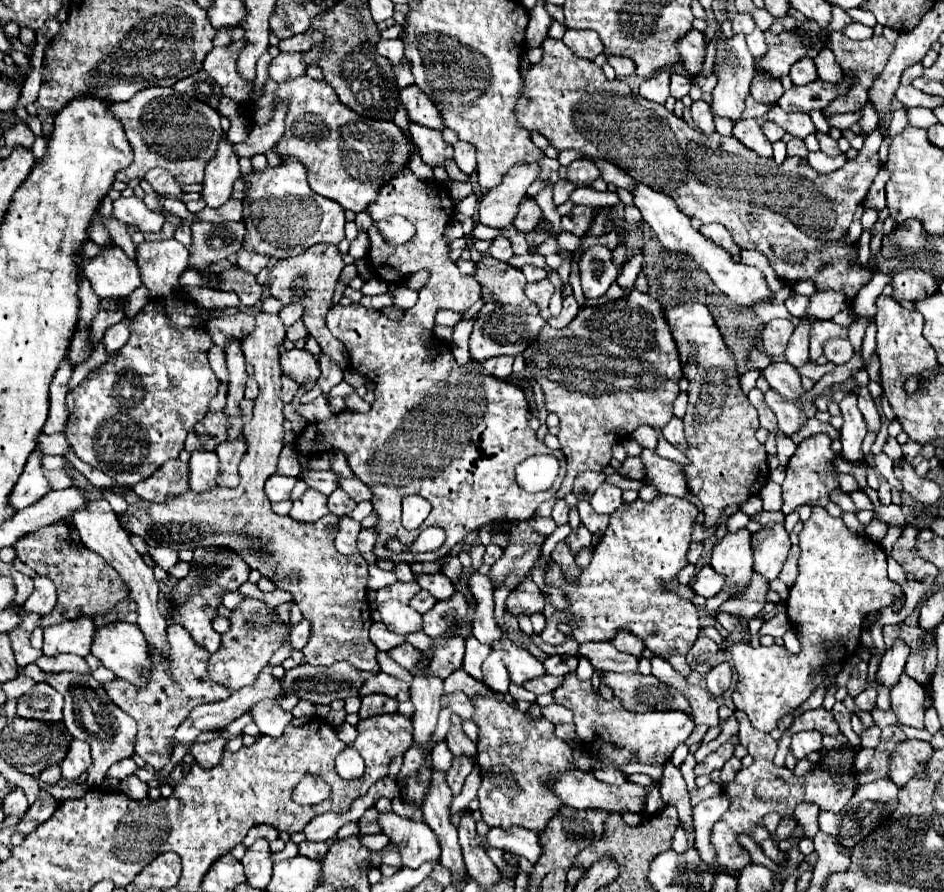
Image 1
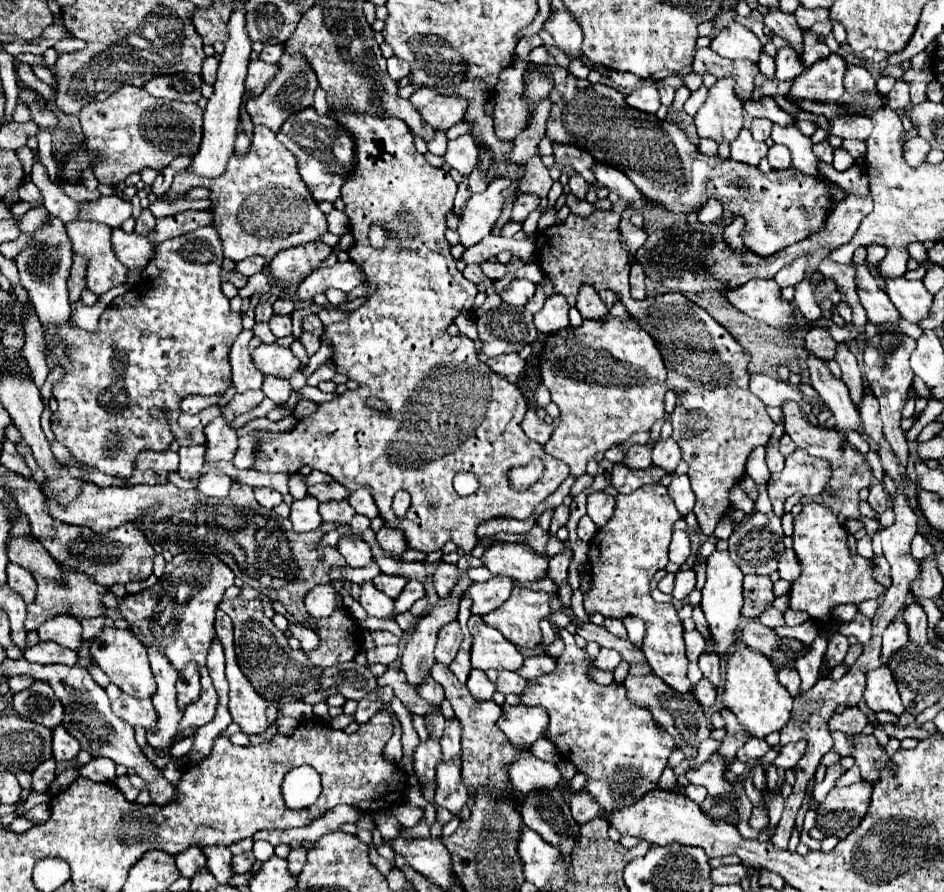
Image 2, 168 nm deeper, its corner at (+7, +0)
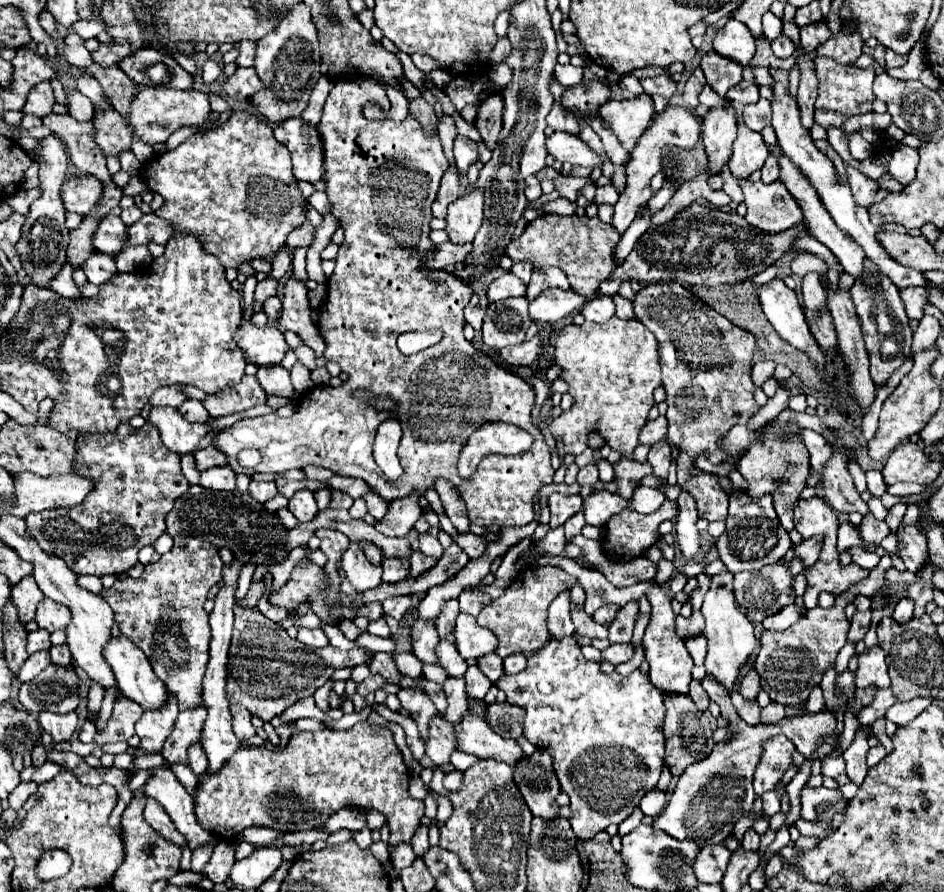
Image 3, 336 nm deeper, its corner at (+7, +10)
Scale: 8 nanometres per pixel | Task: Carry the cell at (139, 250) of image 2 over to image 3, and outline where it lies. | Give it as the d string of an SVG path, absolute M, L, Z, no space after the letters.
M108 214L94 234L94 246L100 252L106 252L110 256L118 256L122 248L126 246L126 224L114 214Z

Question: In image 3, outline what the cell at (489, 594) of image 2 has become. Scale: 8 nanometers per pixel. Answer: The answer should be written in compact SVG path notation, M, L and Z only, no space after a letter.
M464 590L458 600L460 600L460 610L472 616L478 616L478 612L492 602L492 598L487 594L472 592L472 590Z

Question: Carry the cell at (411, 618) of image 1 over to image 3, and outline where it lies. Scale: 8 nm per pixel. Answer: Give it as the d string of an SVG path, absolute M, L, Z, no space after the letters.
M350 542L348 550L342 556L342 570L346 572L350 584L358 590L358 592L366 592L372 588L378 588L382 584L382 568L374 566L366 560L366 556L362 554L362 550Z

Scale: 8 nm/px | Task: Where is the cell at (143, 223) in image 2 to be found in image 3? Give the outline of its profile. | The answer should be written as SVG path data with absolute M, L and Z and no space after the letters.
M132 206L132 208L126 208L120 218L122 218L122 222L124 222L126 226L130 226L130 224L138 222L142 216L144 216L144 212L142 212L138 206Z

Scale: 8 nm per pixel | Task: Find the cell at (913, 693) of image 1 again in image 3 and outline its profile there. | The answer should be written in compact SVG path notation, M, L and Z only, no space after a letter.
M880 646L864 650L858 660L858 670L856 670L856 688L890 688L892 680L888 676L888 666L884 662L886 654L882 652Z

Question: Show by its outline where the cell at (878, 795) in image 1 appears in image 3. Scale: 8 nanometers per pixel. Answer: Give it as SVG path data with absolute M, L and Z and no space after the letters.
M802 788L800 794L802 812L800 816L810 822L830 822L836 812L844 812L848 800L842 796L840 788Z

